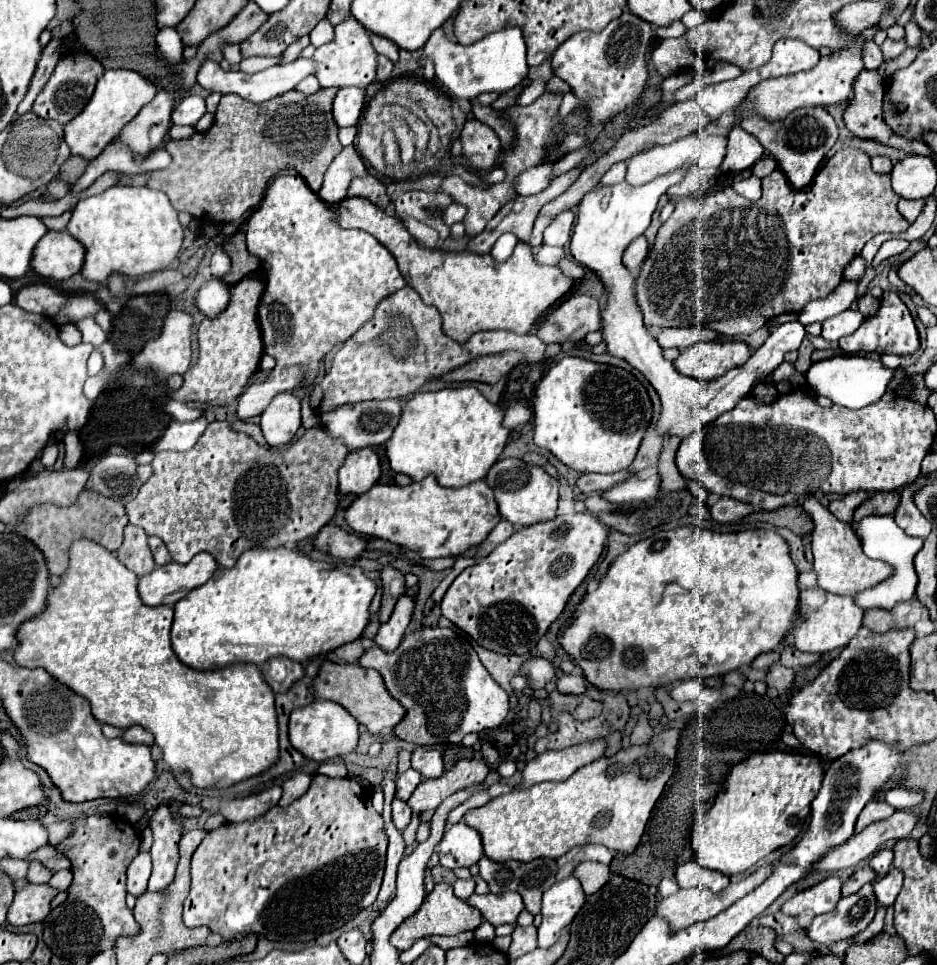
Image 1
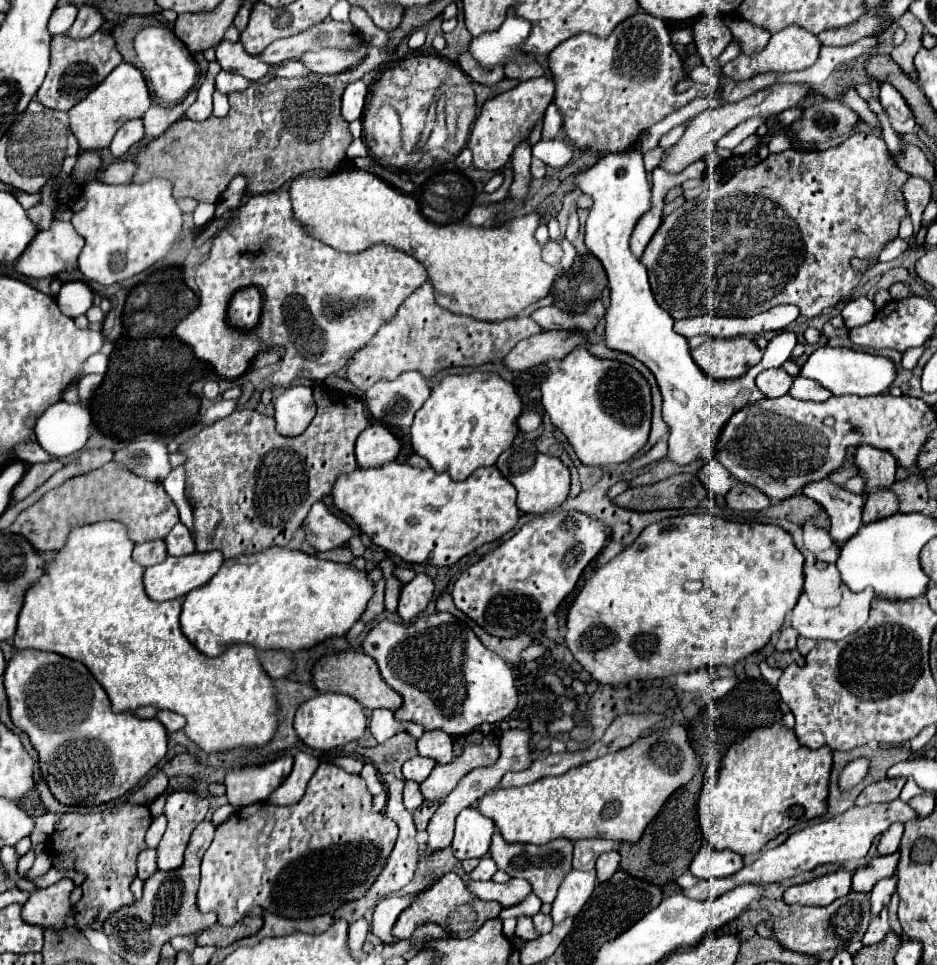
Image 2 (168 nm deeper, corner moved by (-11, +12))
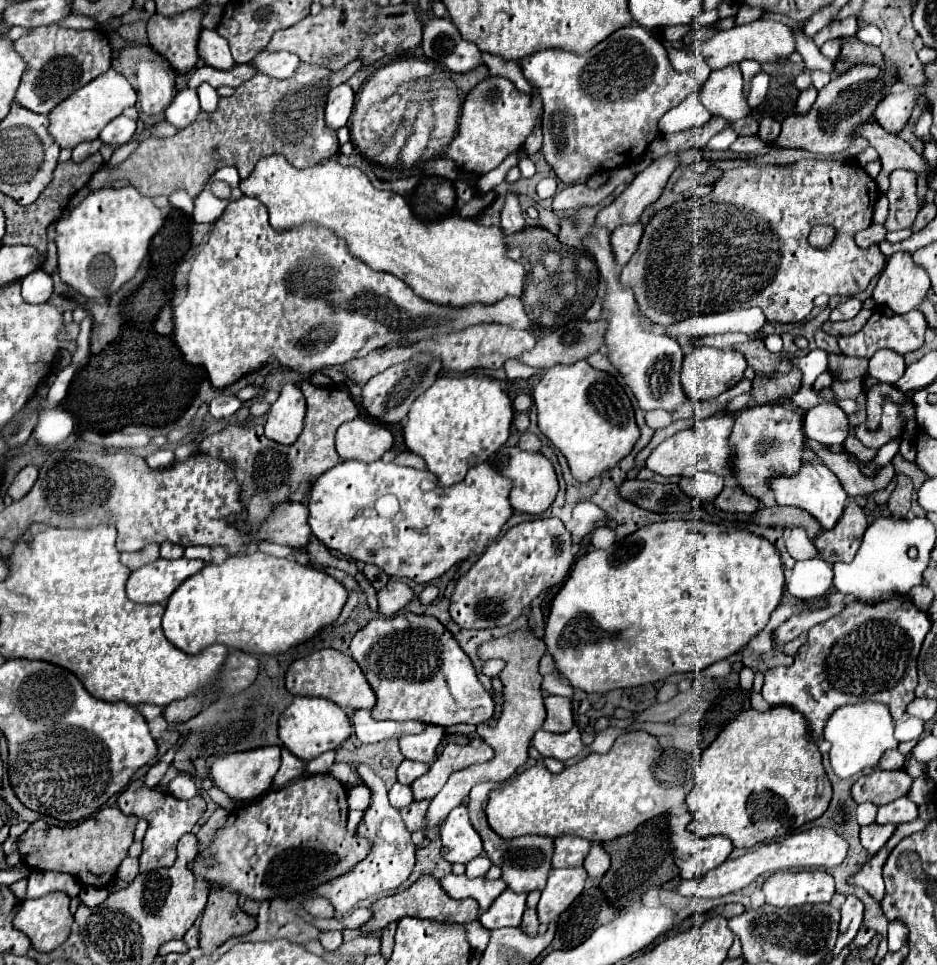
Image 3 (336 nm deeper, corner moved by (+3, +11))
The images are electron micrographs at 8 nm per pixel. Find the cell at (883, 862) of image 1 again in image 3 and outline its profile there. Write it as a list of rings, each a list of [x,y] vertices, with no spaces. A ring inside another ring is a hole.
[[[873,823],[867,827],[861,827],[861,845],[873,855],[887,843],[887,839],[893,835],[893,831],[895,831],[895,827],[891,823],[887,823],[887,825]]]

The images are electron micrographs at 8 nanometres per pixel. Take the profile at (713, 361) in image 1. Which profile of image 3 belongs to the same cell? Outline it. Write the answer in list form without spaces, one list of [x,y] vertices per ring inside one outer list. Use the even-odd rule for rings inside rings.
[[[695,347],[689,355],[685,355],[683,359],[683,367],[681,367],[681,385],[683,391],[695,401],[695,403],[703,403],[707,399],[713,399],[721,393],[725,393],[727,389],[731,389],[733,385],[737,385],[743,377],[747,369],[747,361],[743,357],[743,353],[735,351],[735,349],[715,349],[715,347]]]

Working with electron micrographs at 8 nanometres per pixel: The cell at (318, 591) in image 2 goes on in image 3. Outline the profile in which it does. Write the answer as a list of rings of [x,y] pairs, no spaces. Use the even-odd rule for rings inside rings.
[[[261,551],[253,555],[231,555],[221,565],[205,565],[197,575],[181,583],[181,587],[167,601],[163,631],[165,637],[183,653],[201,653],[205,647],[221,643],[251,655],[275,655],[305,643],[319,629],[331,625],[347,603],[347,597],[349,591],[341,581],[313,569],[311,565],[301,565],[291,559],[277,559]]]

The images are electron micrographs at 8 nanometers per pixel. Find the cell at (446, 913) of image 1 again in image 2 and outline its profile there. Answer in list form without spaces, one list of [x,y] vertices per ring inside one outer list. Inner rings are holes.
[[[445,874],[443,878],[439,878],[433,886],[429,886],[427,890],[419,892],[415,896],[415,900],[411,902],[409,908],[405,908],[399,916],[399,920],[395,922],[395,928],[391,930],[395,938],[403,940],[403,938],[409,938],[413,934],[413,930],[419,926],[419,924],[425,924],[425,922],[433,922],[433,924],[439,924],[449,936],[455,936],[455,938],[467,938],[471,936],[485,920],[489,918],[497,918],[501,912],[501,904],[499,902],[485,902],[485,900],[479,900],[477,896],[473,896],[465,882],[455,874]]]

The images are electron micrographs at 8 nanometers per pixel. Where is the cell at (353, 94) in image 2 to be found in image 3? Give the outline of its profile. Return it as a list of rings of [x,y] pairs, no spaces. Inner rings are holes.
[[[347,83],[333,87],[333,91],[329,91],[327,107],[325,107],[325,121],[329,129],[339,129],[347,125],[353,109],[353,99],[355,99],[355,93]]]

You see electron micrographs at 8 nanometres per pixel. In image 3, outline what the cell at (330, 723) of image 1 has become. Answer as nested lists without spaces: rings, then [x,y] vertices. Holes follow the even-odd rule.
[[[295,697],[279,719],[279,739],[283,745],[303,761],[311,761],[317,755],[337,749],[353,733],[347,713],[333,701],[321,697]]]

